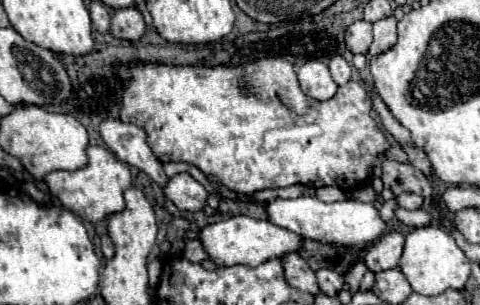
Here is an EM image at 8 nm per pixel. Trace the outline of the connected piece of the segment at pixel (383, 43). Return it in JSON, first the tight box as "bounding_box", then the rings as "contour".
{"bounding_box":[370,17,396,57],"contour":[[[384,17],[374,23],[374,41],[370,45],[370,57],[376,57],[388,51],[396,43],[396,17]]]}

